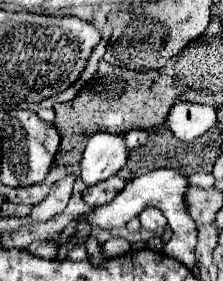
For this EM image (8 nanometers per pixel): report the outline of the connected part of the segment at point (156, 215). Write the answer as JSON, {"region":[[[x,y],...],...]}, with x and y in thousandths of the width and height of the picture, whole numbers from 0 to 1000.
{"region":[[[655,740],[619,776],[628,776],[628,797],[655,819],[682,819],[682,826],[744,804],[744,776],[735,776],[735,762],[709,740]]]}

